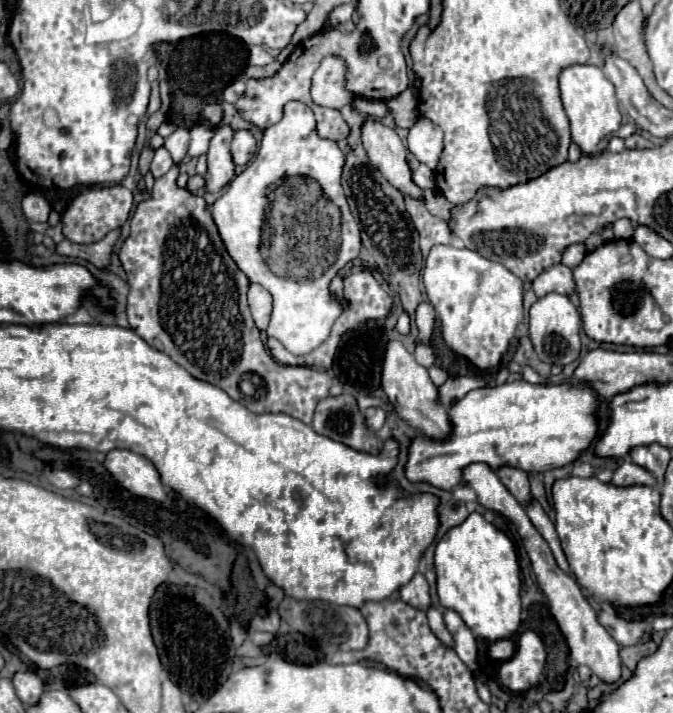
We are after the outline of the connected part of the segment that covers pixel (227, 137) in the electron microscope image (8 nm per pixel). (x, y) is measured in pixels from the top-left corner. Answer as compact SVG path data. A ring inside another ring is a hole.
M220 125L210 141L210 149L206 153L208 157L208 171L204 175L208 191L216 193L224 189L232 177L234 177L234 163L230 155L230 143L232 143L234 131L230 125Z

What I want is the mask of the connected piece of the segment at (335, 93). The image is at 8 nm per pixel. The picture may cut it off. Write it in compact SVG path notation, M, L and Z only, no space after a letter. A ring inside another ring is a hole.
M338 55L322 59L312 77L312 99L316 105L342 109L354 101L354 95L346 89L346 61Z

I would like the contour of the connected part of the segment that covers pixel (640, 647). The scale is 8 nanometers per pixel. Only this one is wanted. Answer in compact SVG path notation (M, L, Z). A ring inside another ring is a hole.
M652 639L646 641L646 643L632 645L632 647L622 647L622 649L620 649L620 659L622 659L622 663L624 663L628 669L634 669L634 665L636 665L642 657L650 655L650 653L654 651L654 647L656 647L656 643L654 643Z

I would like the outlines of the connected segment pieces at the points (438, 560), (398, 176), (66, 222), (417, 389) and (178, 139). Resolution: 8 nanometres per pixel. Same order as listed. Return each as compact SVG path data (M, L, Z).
M470 513L462 525L452 527L435 548L436 590L441 607L454 609L482 639L508 639L521 624L520 567L512 541L480 513Z
M366 117L362 123L362 143L370 163L378 167L396 189L422 199L422 191L412 183L412 173L406 163L406 147L394 129L382 125L380 119Z
M122 185L94 187L86 193L80 193L62 217L64 237L72 243L84 243L84 245L100 241L106 233L110 233L112 229L118 229L126 223L126 219L130 217L130 201L132 201L132 193Z
M390 339L386 343L384 355L382 355L382 365L380 365L380 375L382 375L382 389L388 395L390 403L396 407L396 413L410 425L414 427L418 433L426 435L426 437L434 437L434 439L444 439L450 435L450 421L448 421L448 413L442 405L436 403L436 385L430 381L426 367L418 365L414 355L410 351L406 351L406 347L396 341Z
M178 127L172 135L168 135L164 139L164 147L170 151L170 155L176 163L180 163L186 157L188 145L190 145L190 135L188 135L188 129L184 129L184 127Z

